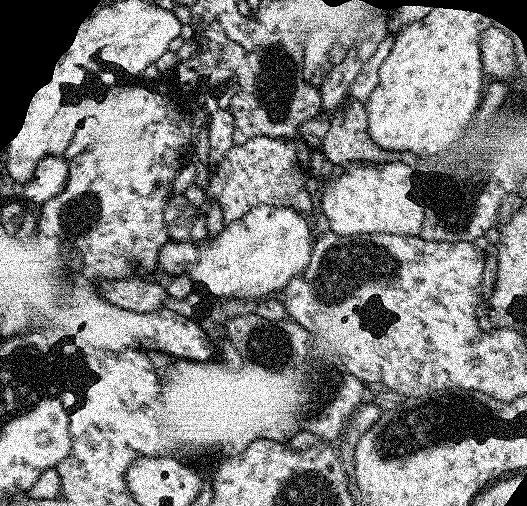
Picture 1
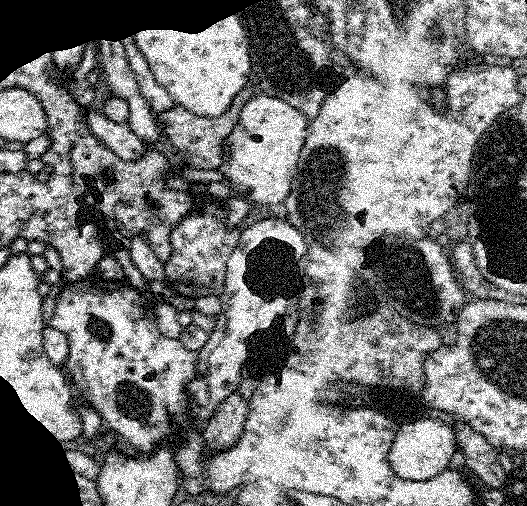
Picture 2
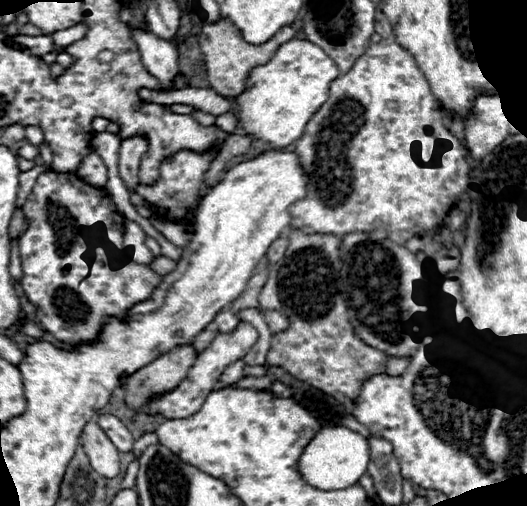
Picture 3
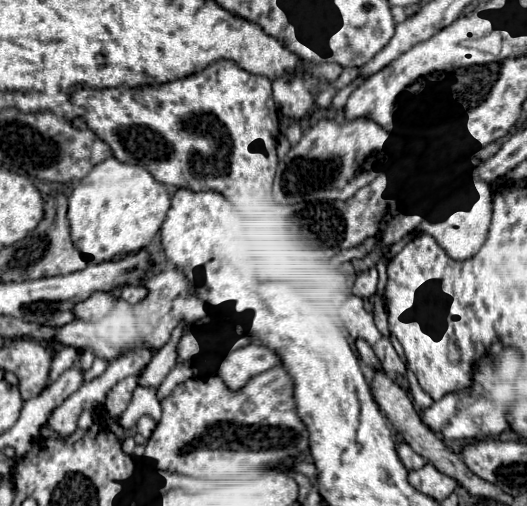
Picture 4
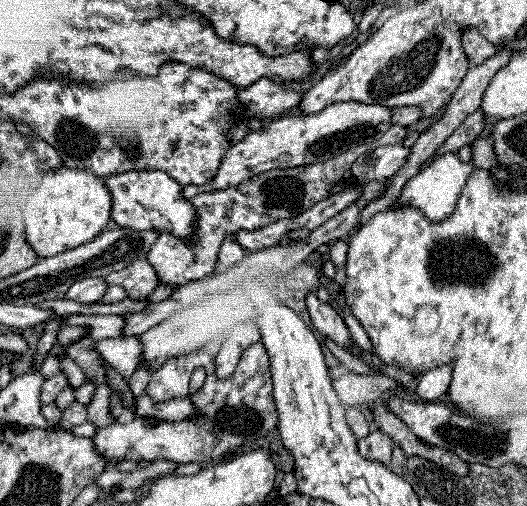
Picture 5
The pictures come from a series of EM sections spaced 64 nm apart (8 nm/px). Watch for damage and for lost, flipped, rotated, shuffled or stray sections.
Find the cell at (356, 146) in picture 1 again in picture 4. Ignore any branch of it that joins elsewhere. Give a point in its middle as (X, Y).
(46, 251)

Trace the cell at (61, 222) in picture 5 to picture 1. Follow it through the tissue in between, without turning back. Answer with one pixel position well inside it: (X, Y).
(362, 195)

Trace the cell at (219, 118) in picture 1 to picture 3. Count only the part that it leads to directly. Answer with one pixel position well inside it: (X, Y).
(133, 150)

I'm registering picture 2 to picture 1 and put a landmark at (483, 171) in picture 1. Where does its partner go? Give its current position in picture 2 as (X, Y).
(283, 34)

